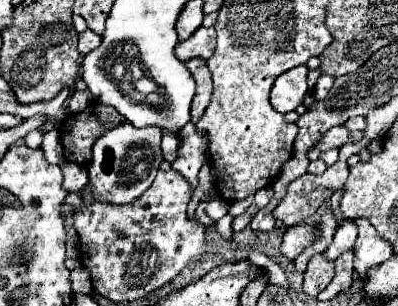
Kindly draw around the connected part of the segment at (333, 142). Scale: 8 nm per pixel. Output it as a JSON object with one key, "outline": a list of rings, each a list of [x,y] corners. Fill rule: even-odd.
{"outline":[[[334,126],[334,128],[330,128],[330,130],[322,136],[322,140],[320,140],[316,146],[312,146],[312,148],[308,150],[308,158],[310,158],[310,160],[316,160],[316,158],[320,156],[320,152],[322,152],[322,150],[340,148],[342,144],[354,142],[352,138],[354,138],[354,136],[352,136],[352,132],[350,132],[350,130],[346,130],[344,126]]]}

